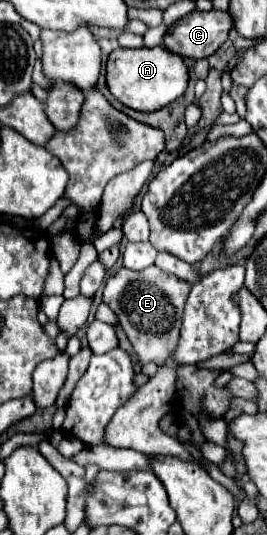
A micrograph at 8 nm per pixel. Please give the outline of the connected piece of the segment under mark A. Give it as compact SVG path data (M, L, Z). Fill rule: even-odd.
M117 48L107 60L107 84L111 94L127 108L139 112L155 112L171 104L187 90L189 70L177 54L157 48Z

